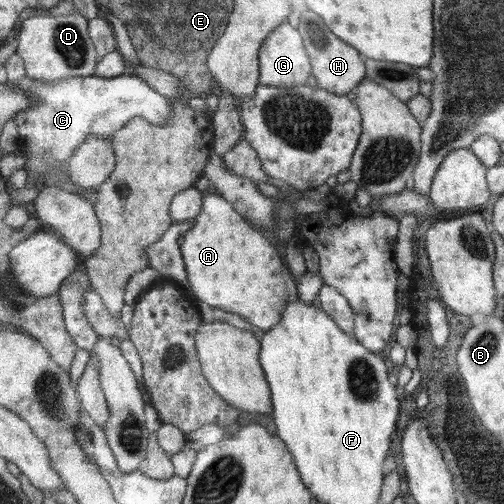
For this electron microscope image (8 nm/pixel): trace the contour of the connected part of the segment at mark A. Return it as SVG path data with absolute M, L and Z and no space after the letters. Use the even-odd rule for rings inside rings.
M205 192L200 214L191 220L183 242L183 253L188 266L188 283L200 302L238 314L263 334L278 325L288 301L298 299L296 280L287 268L283 253L270 238L258 231L246 217L240 216L232 204L222 196Z

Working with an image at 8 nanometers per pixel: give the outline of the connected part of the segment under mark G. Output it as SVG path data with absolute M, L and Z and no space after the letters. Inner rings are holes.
M284 22L264 39L259 52L259 84L271 87L296 87L307 84L312 66L302 36L291 24Z

